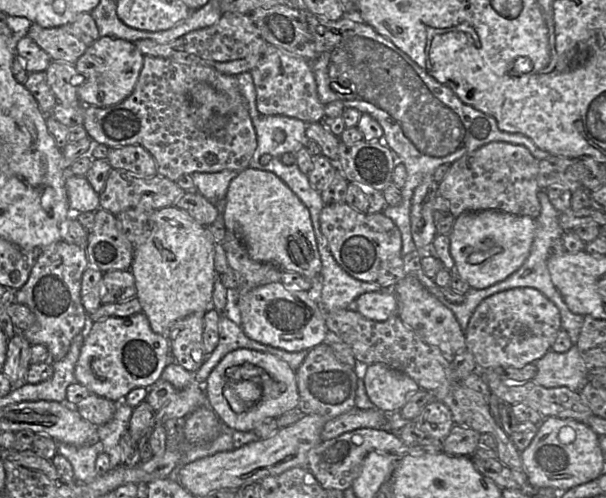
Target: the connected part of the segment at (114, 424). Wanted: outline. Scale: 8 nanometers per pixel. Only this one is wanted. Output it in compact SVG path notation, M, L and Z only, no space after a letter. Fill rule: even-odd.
M123 402L117 403L113 418L106 424L97 426L101 452L109 456L111 468L122 464L122 449L120 439L128 429L133 408Z

